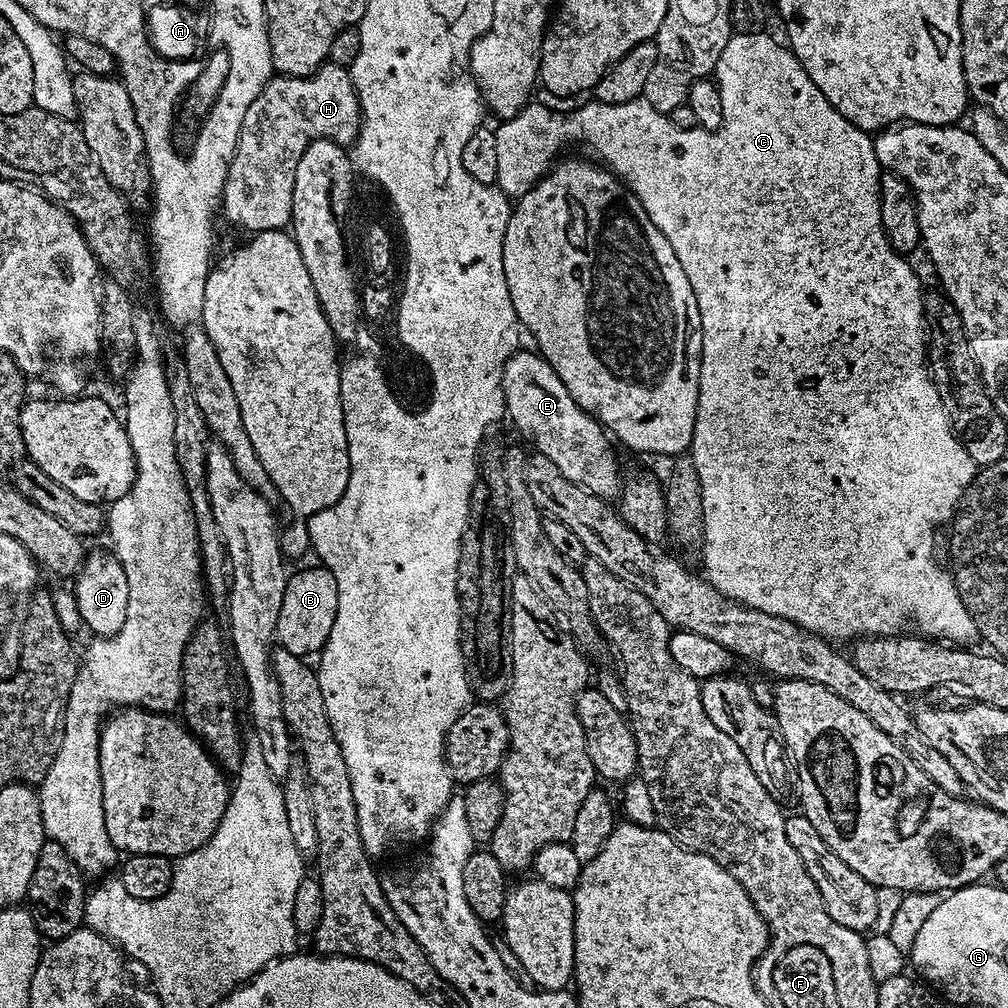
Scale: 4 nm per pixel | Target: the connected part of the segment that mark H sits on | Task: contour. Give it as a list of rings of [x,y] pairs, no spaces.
[[[326,62],[319,68],[317,72],[313,72],[311,76],[282,76],[273,75],[268,81],[268,85],[262,90],[262,94],[258,94],[258,98],[254,98],[254,102],[250,102],[250,110],[246,110],[246,118],[242,118],[242,130],[238,134],[238,146],[234,158],[230,162],[230,170],[228,177],[224,183],[224,194],[222,197],[222,212],[228,215],[228,220],[232,224],[240,223],[242,227],[248,231],[248,234],[258,232],[275,232],[284,230],[292,223],[292,191],[294,190],[294,176],[298,170],[298,162],[302,158],[302,154],[306,150],[306,146],[313,140],[333,140],[336,144],[345,146],[351,145],[356,139],[356,135],[360,132],[360,99],[352,85],[352,77],[349,69],[343,64],[333,64]]]

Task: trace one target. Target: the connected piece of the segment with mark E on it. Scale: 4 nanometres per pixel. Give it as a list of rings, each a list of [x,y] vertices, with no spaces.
[[[517,350],[504,367],[507,419],[512,419],[513,426],[536,447],[533,449],[539,455],[550,458],[550,462],[562,470],[567,480],[595,496],[615,497],[622,488],[622,475],[609,433],[603,424],[599,424],[593,416],[580,409],[574,398],[570,398],[570,390],[562,386],[562,378],[554,374],[539,351],[524,351]]]

